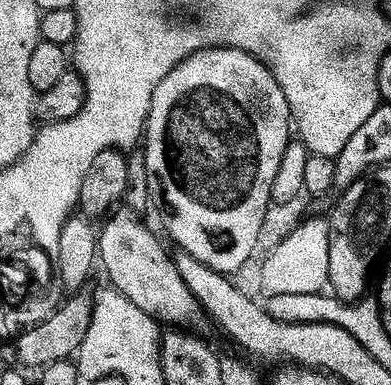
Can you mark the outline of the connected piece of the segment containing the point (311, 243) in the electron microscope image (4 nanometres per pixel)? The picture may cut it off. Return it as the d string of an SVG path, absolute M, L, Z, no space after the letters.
M324 219L309 220L301 224L286 240L281 240L273 248L273 253L265 260L261 272L265 275L265 288L269 296L308 296L315 294L321 287L329 284L329 226Z

